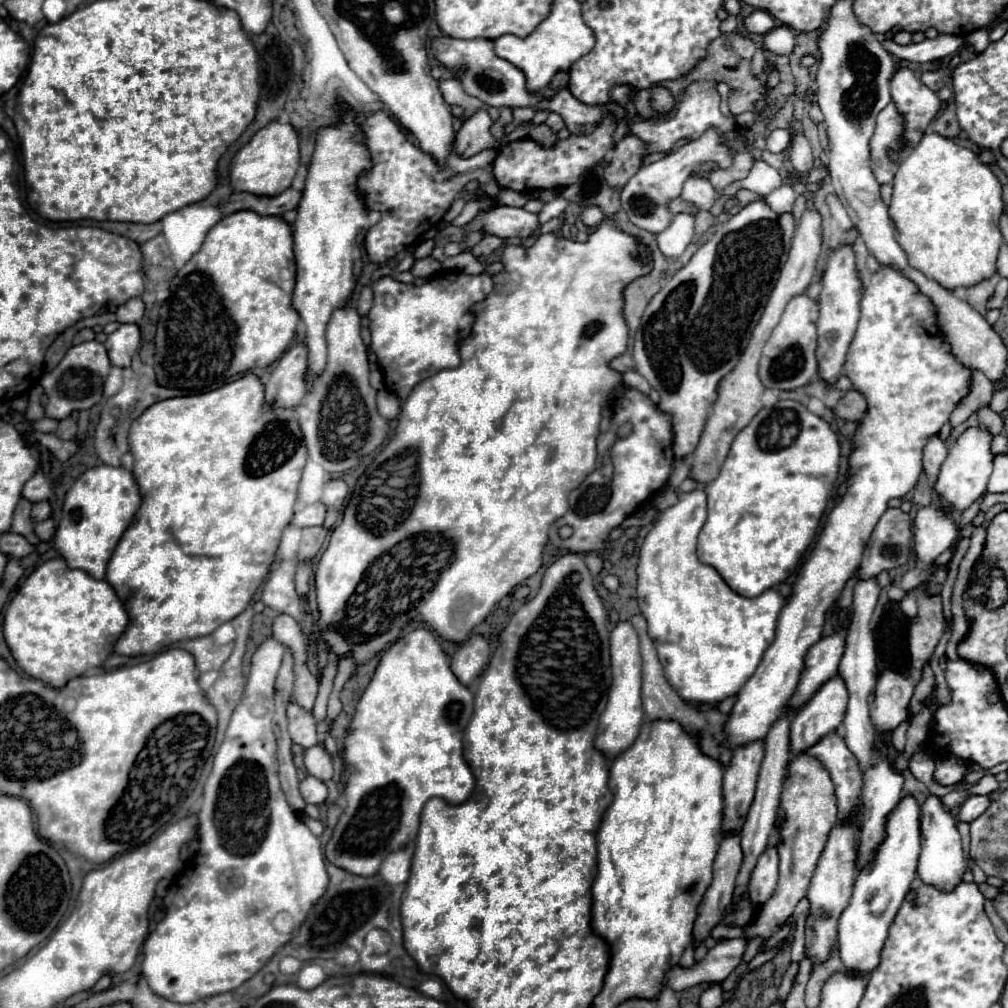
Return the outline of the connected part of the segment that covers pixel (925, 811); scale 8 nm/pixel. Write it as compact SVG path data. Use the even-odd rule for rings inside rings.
M930 794L926 798L926 802L922 804L920 826L922 826L922 852L918 860L918 876L922 878L922 882L932 884L940 890L952 890L952 886L962 882L962 872L966 870L966 862L964 862L964 852L962 852L956 820L950 814L950 810L946 810L940 796Z

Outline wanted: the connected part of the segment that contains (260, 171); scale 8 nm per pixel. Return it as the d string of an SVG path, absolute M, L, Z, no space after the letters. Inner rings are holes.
M272 120L264 128L260 128L254 138L238 150L230 168L230 182L236 192L250 192L260 196L276 196L290 188L296 170L300 166L300 142L298 132L292 124L282 124Z

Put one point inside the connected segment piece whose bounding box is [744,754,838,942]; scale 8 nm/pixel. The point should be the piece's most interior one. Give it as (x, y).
(808, 810)

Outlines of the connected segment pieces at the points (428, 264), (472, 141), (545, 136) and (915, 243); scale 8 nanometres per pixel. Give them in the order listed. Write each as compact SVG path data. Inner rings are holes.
M422 258L422 260L416 260L414 266L410 268L410 272L414 276L422 276L422 278L432 278L436 276L438 272L442 272L442 262L434 260L434 258Z
M486 110L474 112L468 120L464 120L460 132L456 134L454 152L458 152L460 156L472 156L476 154L476 150L484 150L484 146L496 148L498 142L492 142L490 126L492 118Z
M548 124L530 126L528 138L532 138L534 142L538 142L538 144L542 144L542 146L552 146L552 144L558 140L558 138L556 138L556 132L554 132Z
M926 134L910 156L898 162L894 176L894 194L890 202L890 218L896 228L896 242L908 256L908 264L924 276L936 280L942 288L970 288L996 274L996 258L1002 244L1000 214L1004 210L1002 186L990 166L982 164L970 148L956 144L940 134Z

